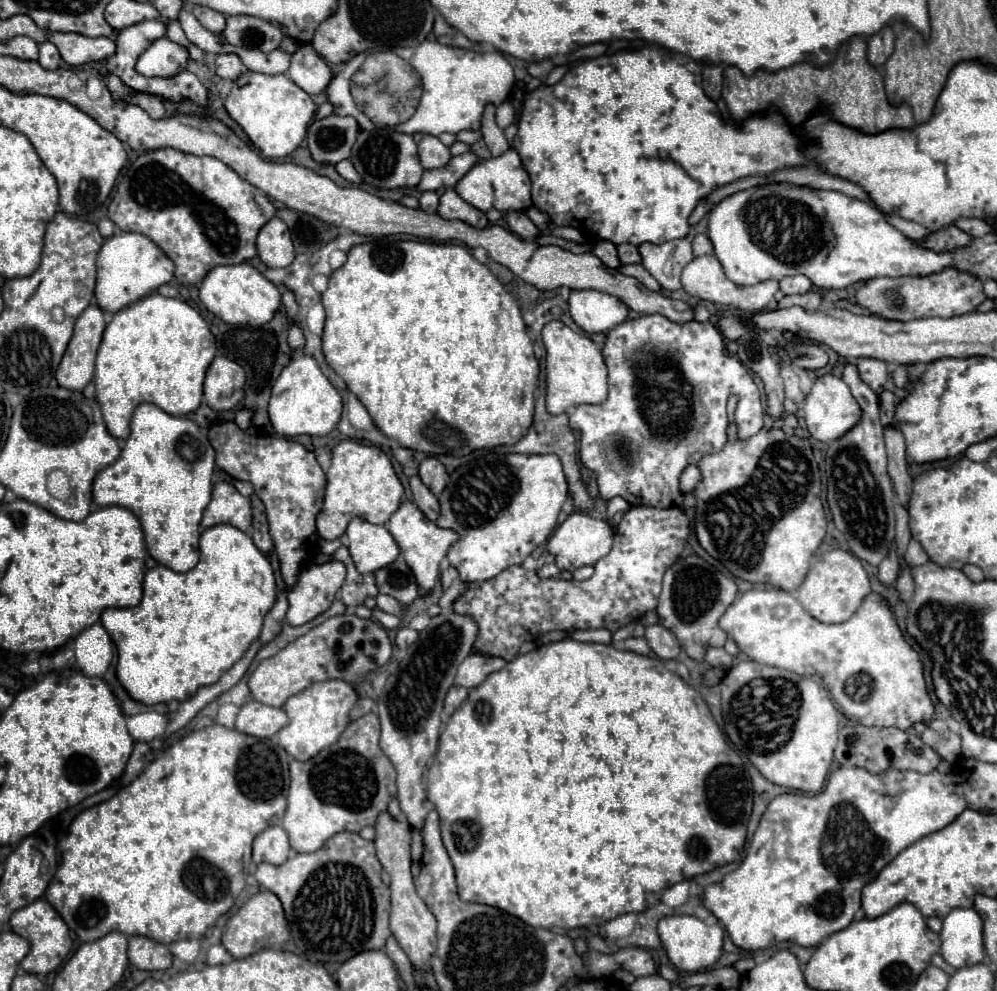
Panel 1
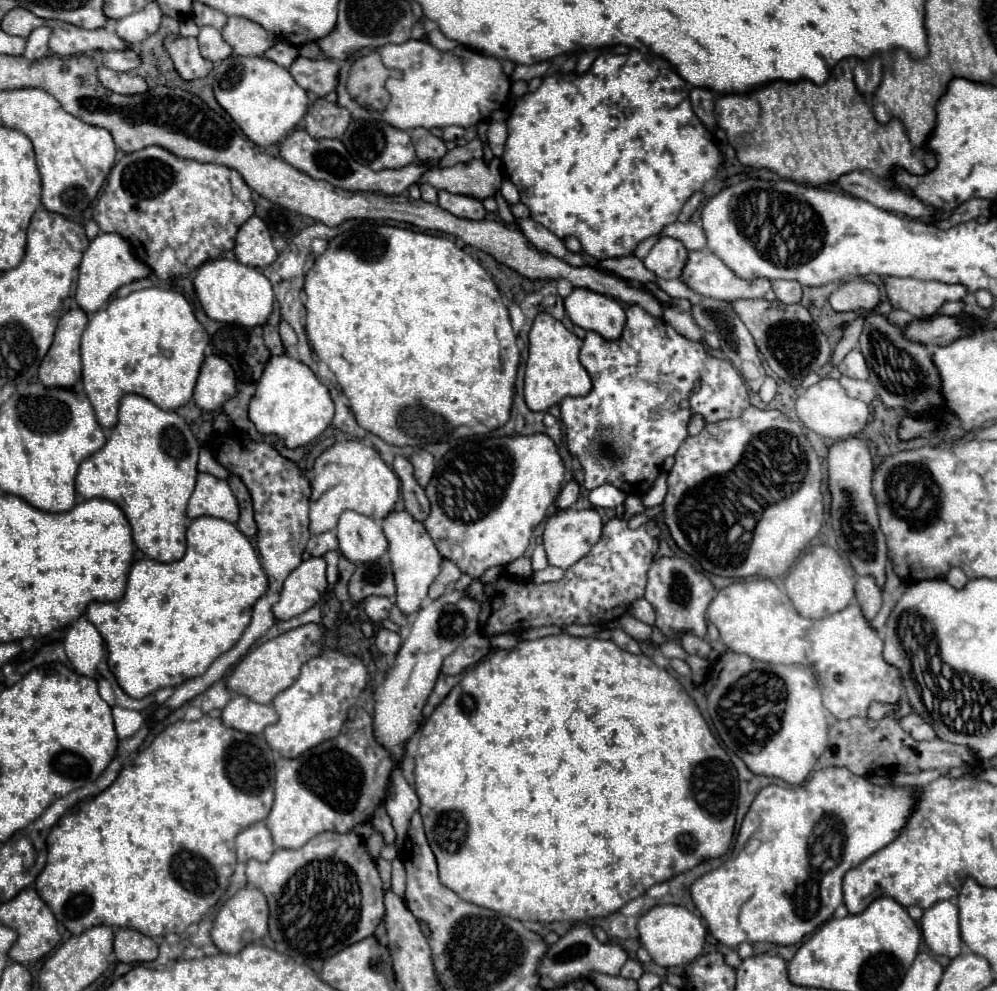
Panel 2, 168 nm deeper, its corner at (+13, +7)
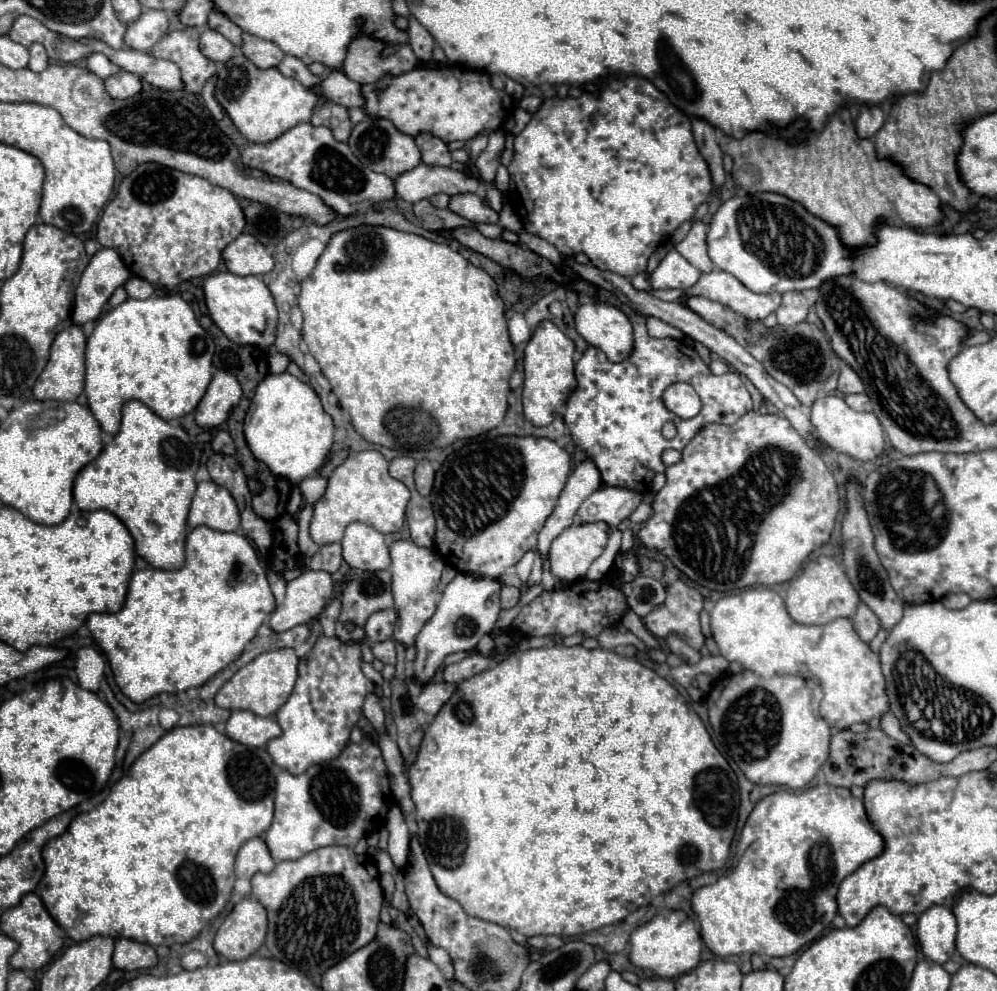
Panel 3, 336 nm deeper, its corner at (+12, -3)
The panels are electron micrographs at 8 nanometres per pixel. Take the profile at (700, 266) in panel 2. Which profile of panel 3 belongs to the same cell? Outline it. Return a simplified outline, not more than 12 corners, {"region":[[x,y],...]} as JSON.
{"region":[[723,270],[701,274],[687,290],[749,320],[763,320],[781,294],[757,294]]}

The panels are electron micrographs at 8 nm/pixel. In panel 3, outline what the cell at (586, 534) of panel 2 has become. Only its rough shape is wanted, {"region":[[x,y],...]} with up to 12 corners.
{"region":[[603,524],[569,526],[549,548],[549,568],[573,582],[607,544]]}

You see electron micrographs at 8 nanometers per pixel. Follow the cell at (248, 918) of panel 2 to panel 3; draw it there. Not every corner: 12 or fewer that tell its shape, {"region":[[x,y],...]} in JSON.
{"region":[[255,898],[233,906],[215,952],[245,960],[265,942],[267,912]]}

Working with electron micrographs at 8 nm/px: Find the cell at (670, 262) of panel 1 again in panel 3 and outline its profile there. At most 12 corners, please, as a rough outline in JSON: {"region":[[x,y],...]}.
{"region":[[677,250],[651,274],[653,288],[687,290],[699,280]]}

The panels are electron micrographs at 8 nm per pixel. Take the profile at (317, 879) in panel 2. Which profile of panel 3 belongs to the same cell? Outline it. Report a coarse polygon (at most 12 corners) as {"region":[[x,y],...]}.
{"region":[[323,846],[251,878],[275,960],[323,974],[377,934],[379,872]]}

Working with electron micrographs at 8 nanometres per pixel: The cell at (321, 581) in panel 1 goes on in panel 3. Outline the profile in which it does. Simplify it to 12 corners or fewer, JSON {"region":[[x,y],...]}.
{"region":[[327,572],[287,582],[269,620],[285,632],[319,616],[333,592]]}

